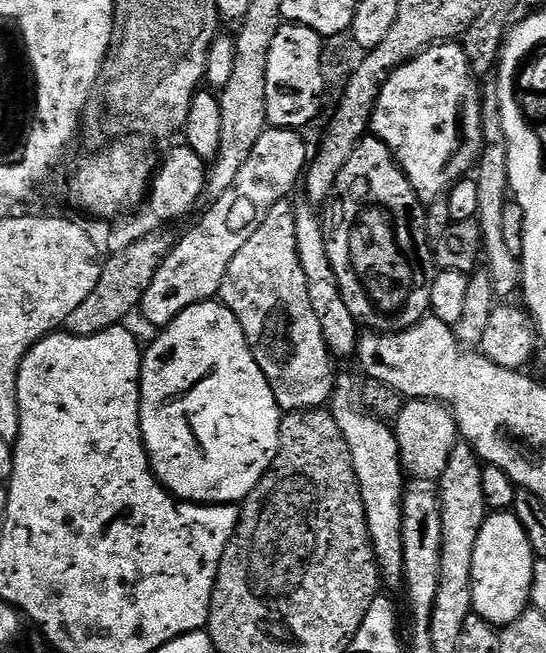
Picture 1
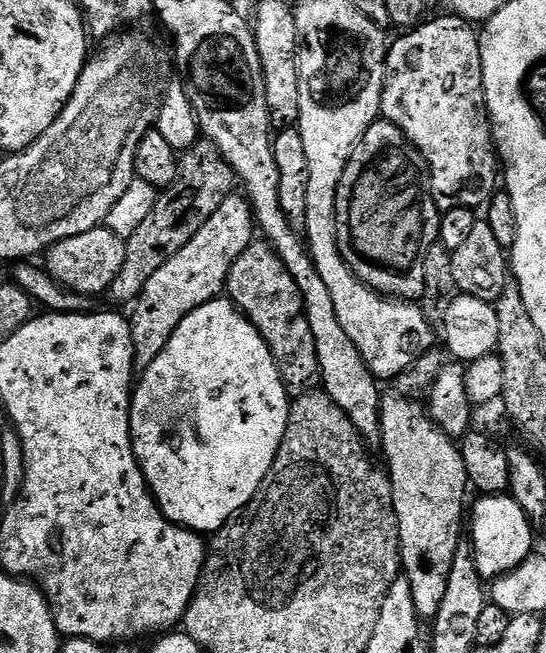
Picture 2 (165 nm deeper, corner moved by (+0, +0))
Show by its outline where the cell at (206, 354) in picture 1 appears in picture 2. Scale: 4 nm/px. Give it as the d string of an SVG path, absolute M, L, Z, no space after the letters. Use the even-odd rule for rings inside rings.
M217 298L189 313L181 324L173 330L172 336L166 342L162 352L158 354L158 358L154 359L154 362L139 377L132 393L132 417L130 418L132 449L140 464L144 480L148 484L148 491L156 497L156 503L160 505L161 514L170 523L179 524L181 528L188 528L191 532L201 534L215 534L233 516L240 515L240 511L252 501L254 494L262 486L270 466L274 466L276 455L282 446L282 438L286 434L289 407L288 388L284 385L284 379L278 370L270 346L266 346L262 334L231 300Z

